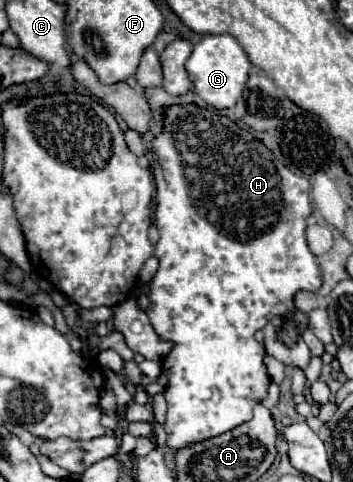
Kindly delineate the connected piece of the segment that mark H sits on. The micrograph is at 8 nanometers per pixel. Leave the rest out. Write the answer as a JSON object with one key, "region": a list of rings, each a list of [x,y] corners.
{"region":[[[197,103],[187,105],[169,105],[163,111],[163,131],[155,135],[153,139],[153,151],[159,159],[159,165],[163,169],[165,183],[157,185],[157,207],[155,207],[155,225],[159,231],[159,241],[155,245],[155,257],[159,259],[159,271],[149,283],[149,307],[147,315],[157,331],[157,335],[163,341],[171,341],[175,347],[163,357],[163,373],[167,375],[167,387],[165,387],[165,399],[167,399],[167,445],[171,453],[175,449],[181,449],[183,445],[203,441],[215,435],[221,435],[245,421],[251,419],[251,411],[257,405],[259,399],[267,395],[269,375],[263,365],[265,349],[255,341],[255,331],[263,329],[271,319],[283,317],[293,313],[293,295],[297,291],[319,291],[321,289],[321,273],[317,265],[317,257],[309,251],[305,241],[305,227],[307,227],[307,215],[311,215],[311,199],[309,199],[309,181],[289,171],[285,165],[281,165],[273,153],[255,137],[243,123],[231,121],[227,115],[199,107]]]}

